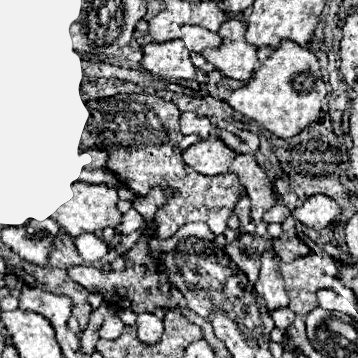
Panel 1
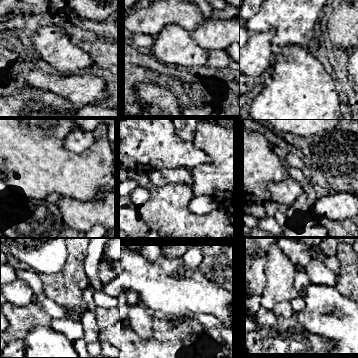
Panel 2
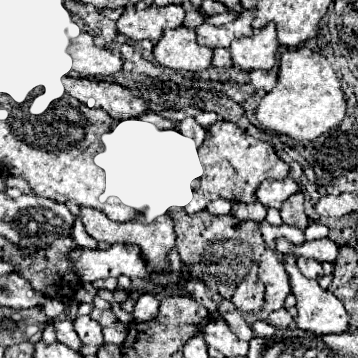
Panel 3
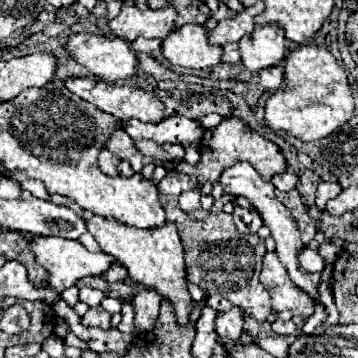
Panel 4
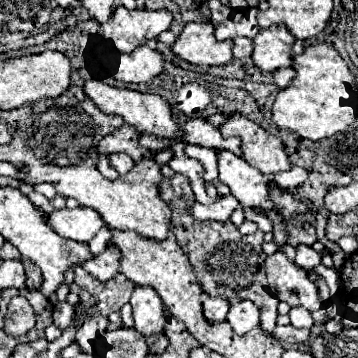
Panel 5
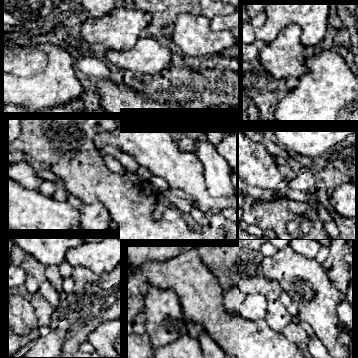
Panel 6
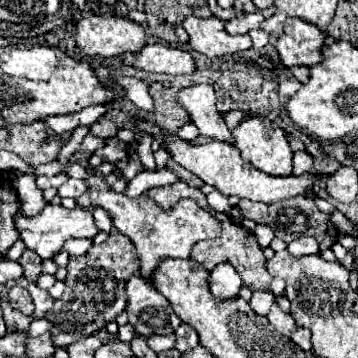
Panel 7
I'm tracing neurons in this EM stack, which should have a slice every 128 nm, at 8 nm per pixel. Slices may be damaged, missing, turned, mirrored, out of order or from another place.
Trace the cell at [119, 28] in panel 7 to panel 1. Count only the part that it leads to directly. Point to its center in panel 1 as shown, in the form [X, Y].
[168, 25]

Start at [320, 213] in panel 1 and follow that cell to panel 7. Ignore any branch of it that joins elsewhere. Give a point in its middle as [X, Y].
[343, 185]

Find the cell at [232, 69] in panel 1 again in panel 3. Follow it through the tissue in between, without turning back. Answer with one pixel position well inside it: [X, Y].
[256, 53]

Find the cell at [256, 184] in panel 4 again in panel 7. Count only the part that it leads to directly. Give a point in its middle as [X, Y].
[200, 101]

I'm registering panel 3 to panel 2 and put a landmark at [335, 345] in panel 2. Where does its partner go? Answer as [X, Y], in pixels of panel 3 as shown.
[328, 351]

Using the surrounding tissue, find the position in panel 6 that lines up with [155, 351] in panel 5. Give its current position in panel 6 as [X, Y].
[171, 354]

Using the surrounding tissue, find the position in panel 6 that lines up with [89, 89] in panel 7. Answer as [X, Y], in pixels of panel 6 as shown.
[84, 86]

